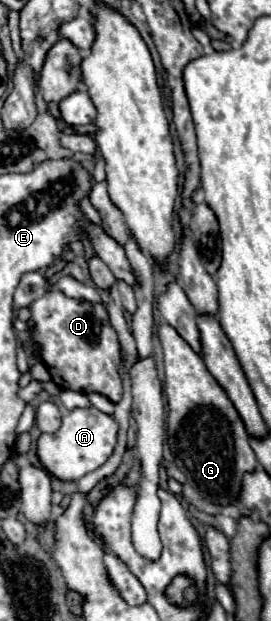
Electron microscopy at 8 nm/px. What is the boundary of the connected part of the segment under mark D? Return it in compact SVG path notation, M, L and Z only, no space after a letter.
M47 290L29 308L33 314L29 340L39 344L39 358L49 368L53 382L61 388L85 394L99 392L117 404L123 396L123 384L117 370L121 348L117 334L109 324L109 314L105 306L85 300L79 302L59 290Z

